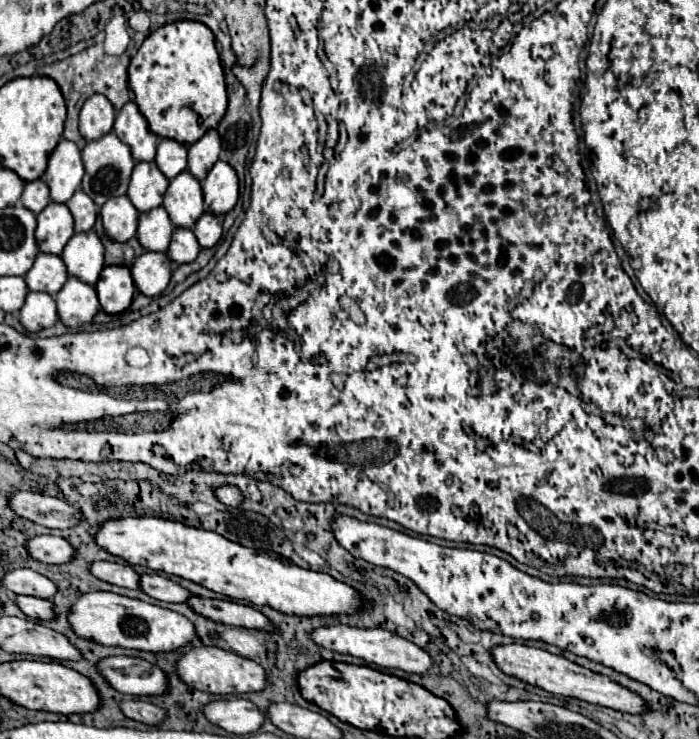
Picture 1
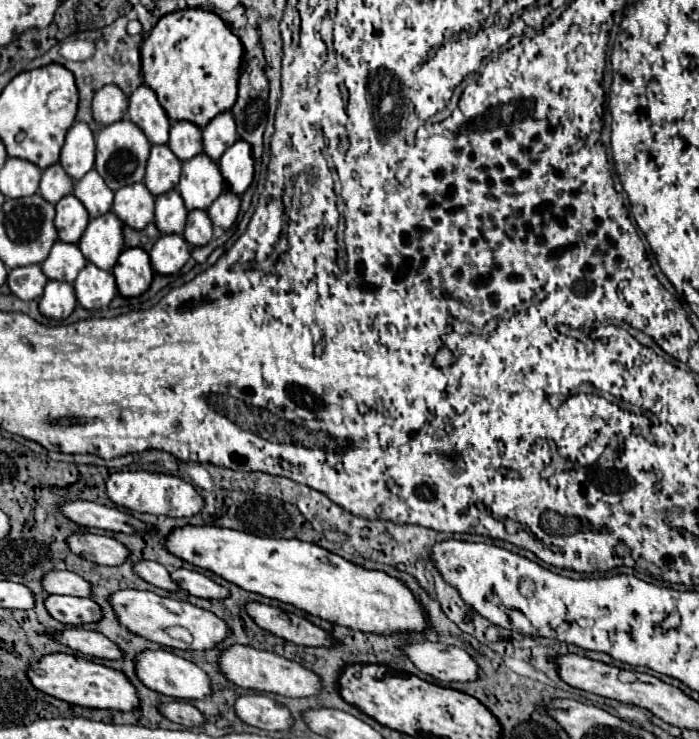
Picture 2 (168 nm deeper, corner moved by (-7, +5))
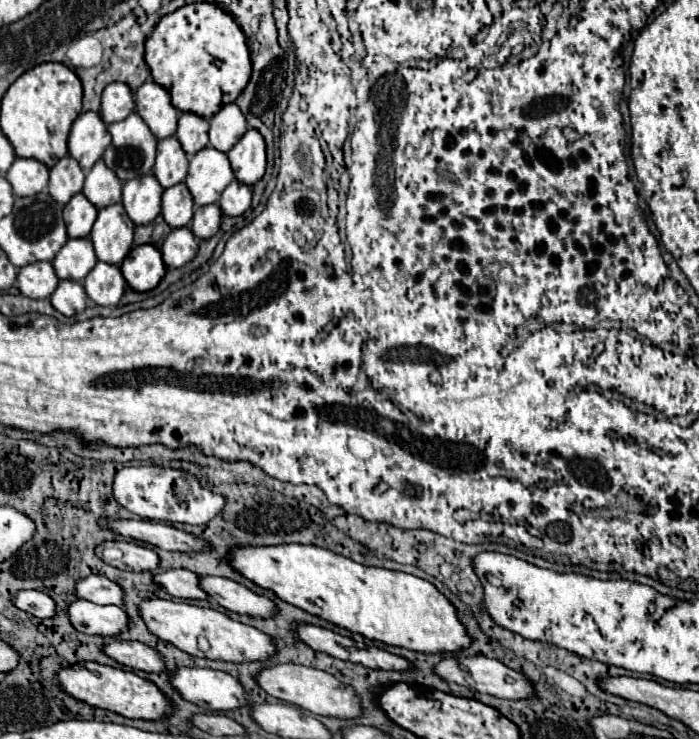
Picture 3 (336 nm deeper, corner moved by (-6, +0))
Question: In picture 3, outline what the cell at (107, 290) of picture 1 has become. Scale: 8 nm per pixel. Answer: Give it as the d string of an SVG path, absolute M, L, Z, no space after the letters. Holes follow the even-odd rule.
M152 243L134 247L120 265L124 279L134 291L150 291L154 289L166 273L166 265L162 261L162 253Z

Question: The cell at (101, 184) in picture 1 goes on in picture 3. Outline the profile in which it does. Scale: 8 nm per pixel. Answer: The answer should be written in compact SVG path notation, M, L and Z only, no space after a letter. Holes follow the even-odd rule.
M132 113L124 121L110 123L108 131L112 143L102 159L120 181L130 181L152 171L158 139L138 113Z

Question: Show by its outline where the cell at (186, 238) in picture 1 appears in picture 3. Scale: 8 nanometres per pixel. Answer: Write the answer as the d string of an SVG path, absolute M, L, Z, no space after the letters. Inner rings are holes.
M198 205L194 209L194 217L192 217L192 225L190 229L194 231L196 237L200 239L210 239L218 227L222 223L222 211L218 209L218 205Z

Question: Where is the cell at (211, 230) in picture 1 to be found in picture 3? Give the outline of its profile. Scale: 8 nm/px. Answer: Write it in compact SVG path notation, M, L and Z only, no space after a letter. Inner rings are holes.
M232 181L226 191L222 193L222 199L220 199L220 209L224 215L242 215L252 203L252 189L240 181Z

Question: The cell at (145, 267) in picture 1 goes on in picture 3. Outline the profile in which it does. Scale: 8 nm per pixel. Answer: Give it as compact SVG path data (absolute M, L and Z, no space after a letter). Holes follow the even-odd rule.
M188 227L172 229L170 235L164 239L164 245L160 247L166 267L176 269L192 261L198 253L198 239Z

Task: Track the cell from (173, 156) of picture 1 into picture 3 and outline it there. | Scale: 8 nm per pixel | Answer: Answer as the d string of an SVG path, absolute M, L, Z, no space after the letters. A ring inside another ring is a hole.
M182 113L178 119L176 137L182 143L182 149L192 157L208 145L208 119L198 117L196 113Z

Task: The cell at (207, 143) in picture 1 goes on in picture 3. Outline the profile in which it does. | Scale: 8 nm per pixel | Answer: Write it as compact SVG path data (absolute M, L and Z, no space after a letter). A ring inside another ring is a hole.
M236 103L224 105L212 119L210 119L210 145L218 151L230 151L246 133L246 117L238 109Z

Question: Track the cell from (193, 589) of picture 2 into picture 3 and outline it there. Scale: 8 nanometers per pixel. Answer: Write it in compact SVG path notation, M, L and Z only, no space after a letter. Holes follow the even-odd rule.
M202 577L202 589L218 601L222 607L228 611L240 613L240 615L250 615L250 617L262 617L268 619L276 613L276 605L270 597L258 595L250 591L248 587L224 579L224 577Z

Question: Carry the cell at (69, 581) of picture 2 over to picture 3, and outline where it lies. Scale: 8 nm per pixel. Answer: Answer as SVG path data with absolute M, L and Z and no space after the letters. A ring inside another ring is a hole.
M90 575L78 581L76 593L80 599L86 599L98 605L124 605L122 587L102 575Z

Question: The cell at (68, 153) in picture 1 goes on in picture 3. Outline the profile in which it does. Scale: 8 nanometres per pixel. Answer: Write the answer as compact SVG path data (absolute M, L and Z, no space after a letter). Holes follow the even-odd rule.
M86 111L80 113L74 121L68 137L68 151L82 169L90 169L104 153L106 145L110 145L110 135L106 133L106 123L102 121L100 113Z

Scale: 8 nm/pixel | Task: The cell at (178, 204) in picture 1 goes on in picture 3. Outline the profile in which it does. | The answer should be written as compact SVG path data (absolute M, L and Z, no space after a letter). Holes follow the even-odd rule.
M204 147L194 157L190 157L186 185L194 195L196 205L218 203L232 179L234 171L226 153L214 147Z

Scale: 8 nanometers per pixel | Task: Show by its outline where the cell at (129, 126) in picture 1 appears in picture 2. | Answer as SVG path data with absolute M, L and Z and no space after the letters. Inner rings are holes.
M143 84L131 94L127 118L143 128L143 134L147 136L147 140L151 140L151 144L167 144L171 124L149 86Z

